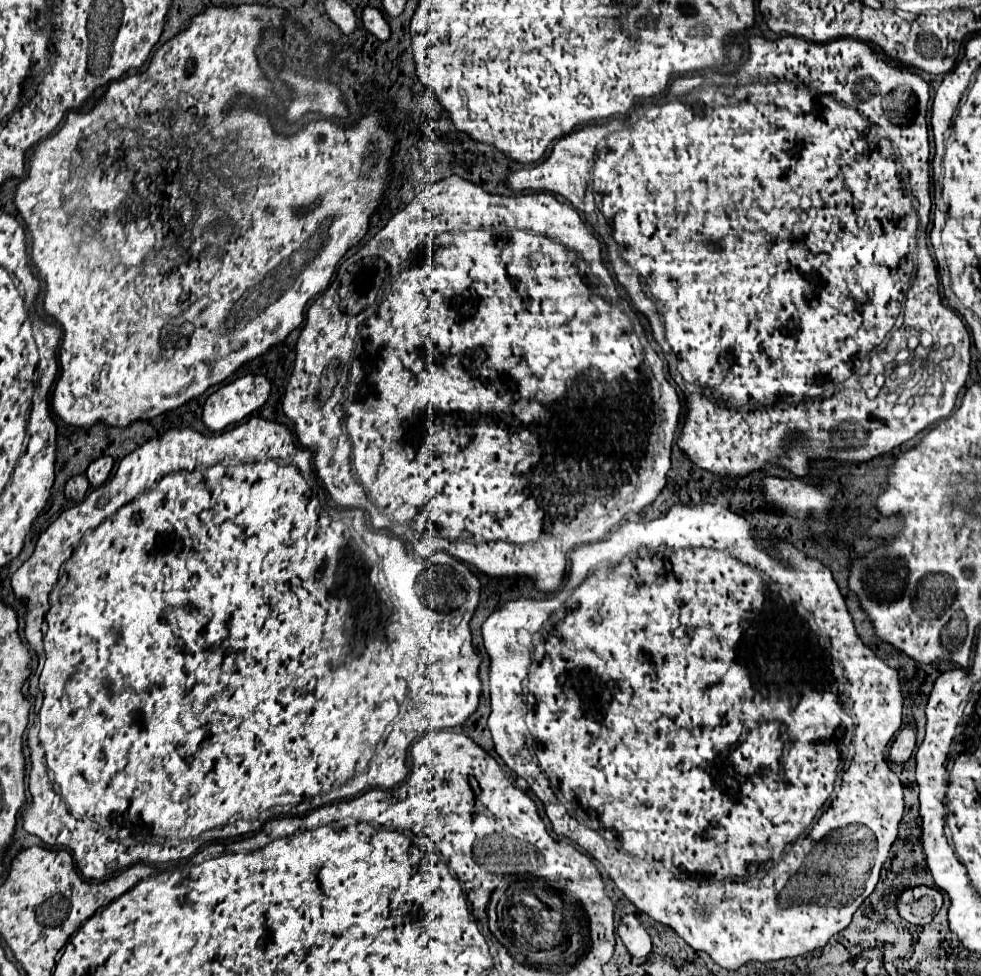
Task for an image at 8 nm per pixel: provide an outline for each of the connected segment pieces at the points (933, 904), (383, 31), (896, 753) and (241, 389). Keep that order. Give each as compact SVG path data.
M913 886L895 894L897 912L911 924L929 924L943 904L943 896L937 888Z
M365 6L363 12L361 12L361 24L365 26L365 30L369 30L379 40L387 40L389 38L389 24L383 18L381 10L371 8L371 6Z
M901 730L897 734L897 738L893 740L891 748L889 748L889 760L897 766L903 766L911 754L913 754L913 748L915 748L915 732L913 730Z
M241 376L231 384L213 392L205 406L201 420L207 430L221 432L231 424L241 422L269 398L271 384L263 376Z

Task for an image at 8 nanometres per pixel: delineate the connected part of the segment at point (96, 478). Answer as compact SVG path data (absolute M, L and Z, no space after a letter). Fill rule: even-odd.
M101 456L101 458L97 458L95 462L89 464L85 476L87 476L89 484L91 484L93 488L97 488L97 486L101 486L101 484L109 478L111 468L113 468L113 458L111 458L111 456Z

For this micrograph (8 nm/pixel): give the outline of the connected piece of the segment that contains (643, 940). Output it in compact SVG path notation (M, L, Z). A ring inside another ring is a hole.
M625 914L621 918L617 934L633 958L643 958L651 952L651 938L635 914Z

